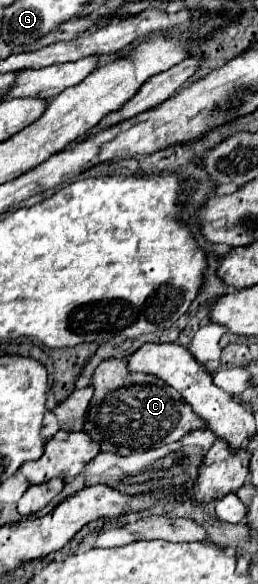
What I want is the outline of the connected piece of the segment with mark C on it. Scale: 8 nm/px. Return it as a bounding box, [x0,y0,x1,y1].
[83,358,203,456]

